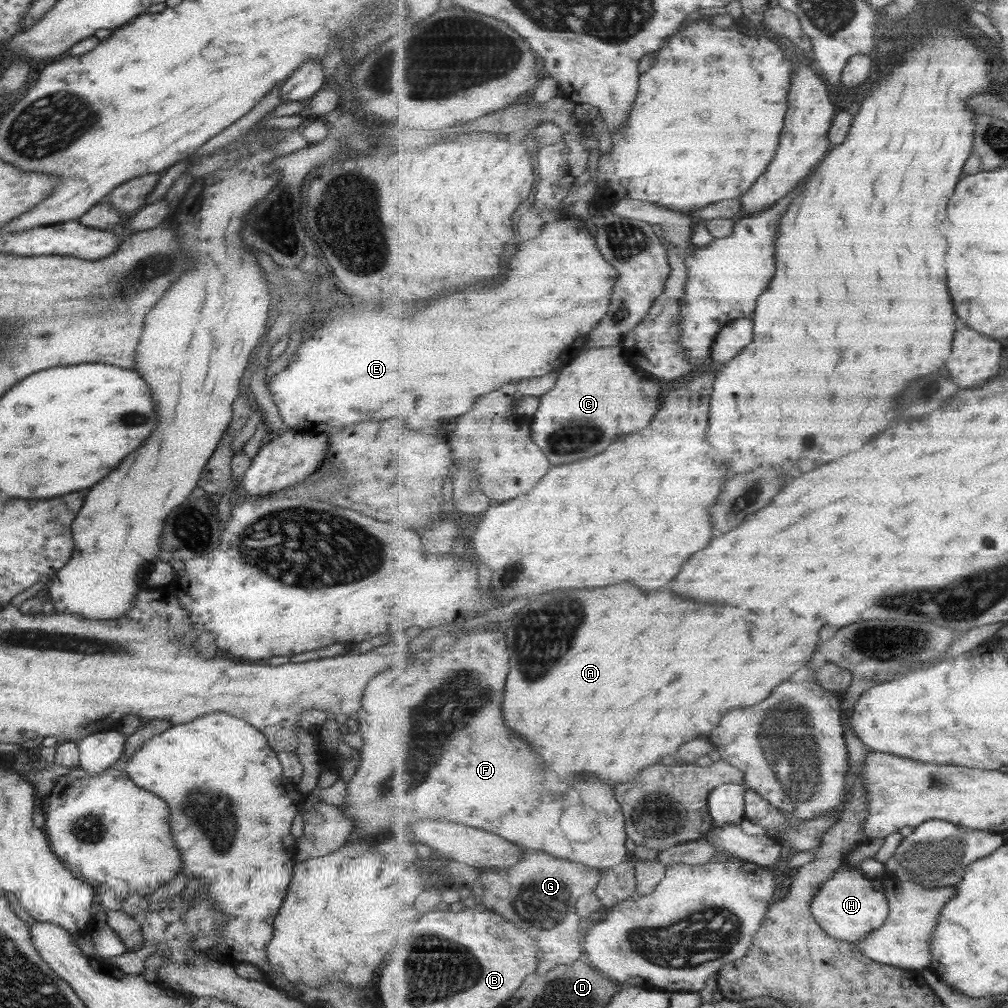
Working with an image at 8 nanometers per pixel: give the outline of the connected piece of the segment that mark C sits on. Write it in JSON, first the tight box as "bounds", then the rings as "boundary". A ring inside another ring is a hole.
{"bounds":[530,344,663,465],"boundary":[[[621,344],[601,348],[588,346],[560,370],[555,388],[540,396],[539,406],[530,424],[532,439],[543,449],[552,465],[571,464],[583,458],[591,458],[605,452],[619,436],[649,428],[651,420],[656,418],[662,406],[663,392],[663,383],[637,369]]]}

